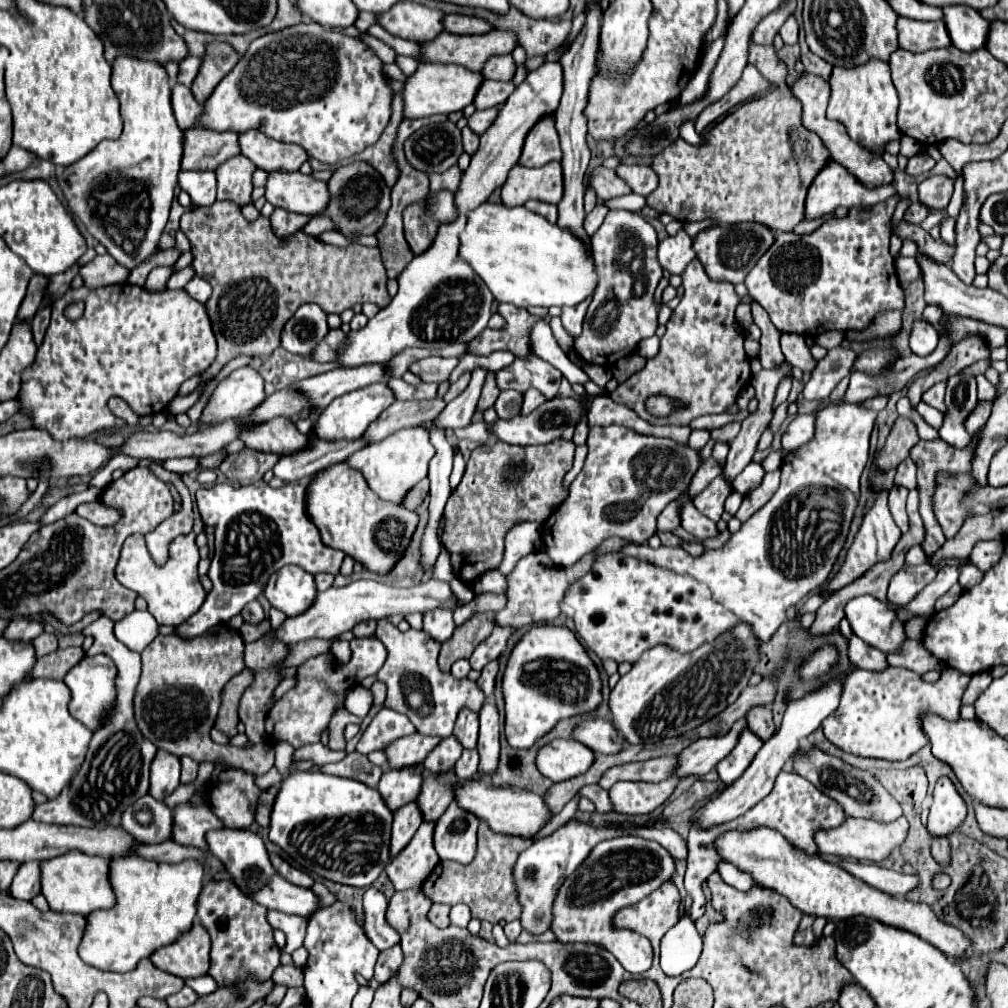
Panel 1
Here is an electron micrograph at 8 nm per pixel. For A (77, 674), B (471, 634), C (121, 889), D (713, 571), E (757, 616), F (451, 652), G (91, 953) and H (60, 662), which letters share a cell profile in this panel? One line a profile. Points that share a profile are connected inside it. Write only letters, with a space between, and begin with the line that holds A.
A
B F
C G
D E
H

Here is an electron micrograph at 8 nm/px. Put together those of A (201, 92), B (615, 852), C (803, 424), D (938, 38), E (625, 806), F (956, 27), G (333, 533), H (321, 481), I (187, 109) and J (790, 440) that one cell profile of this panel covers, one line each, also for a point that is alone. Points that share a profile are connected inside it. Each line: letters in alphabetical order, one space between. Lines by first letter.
A
B
C J
D
E
F
G H
I

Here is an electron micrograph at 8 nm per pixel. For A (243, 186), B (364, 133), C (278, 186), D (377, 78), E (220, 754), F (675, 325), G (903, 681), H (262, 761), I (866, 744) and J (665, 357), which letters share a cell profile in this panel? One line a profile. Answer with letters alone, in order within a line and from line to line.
A
B D
C
E H
F J
G I

